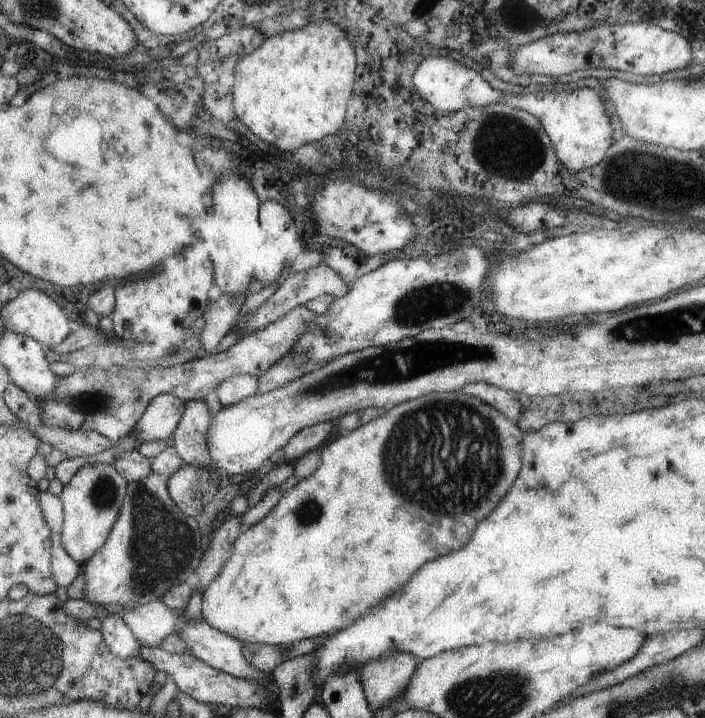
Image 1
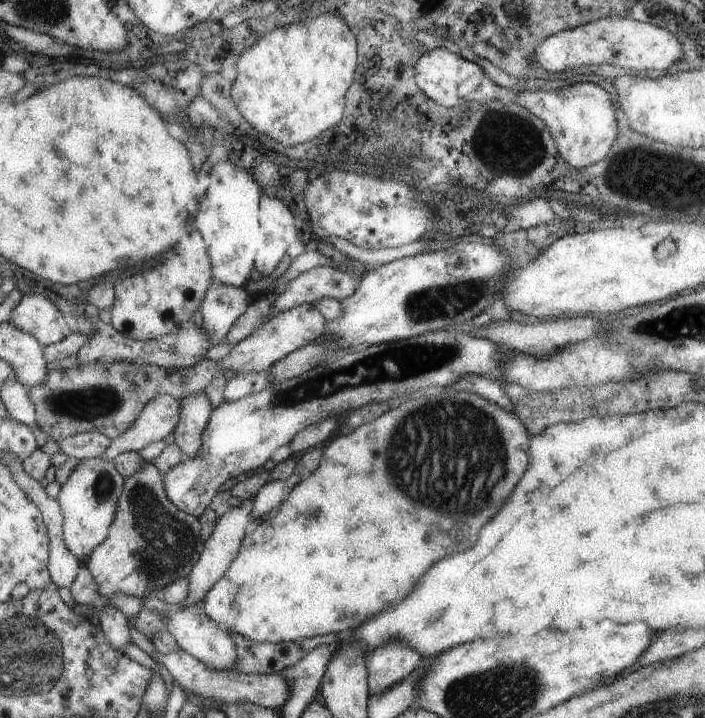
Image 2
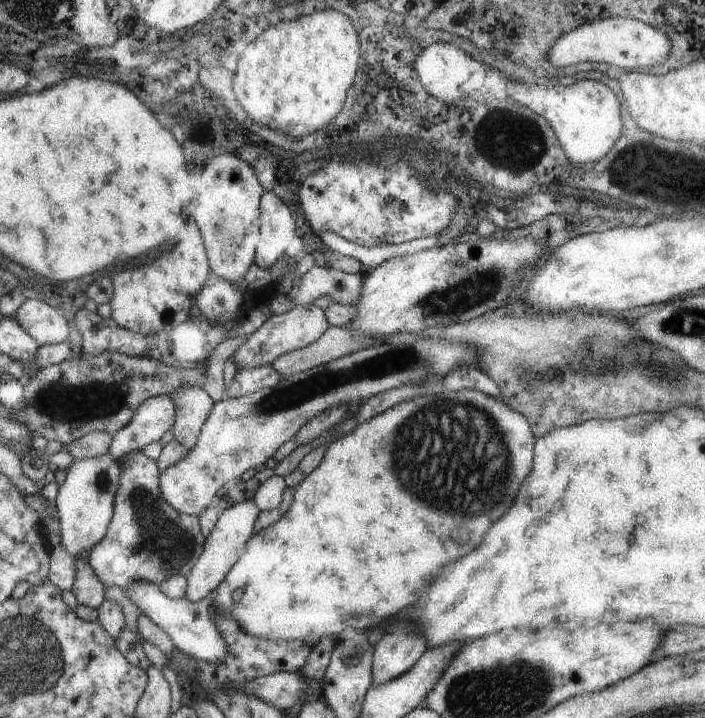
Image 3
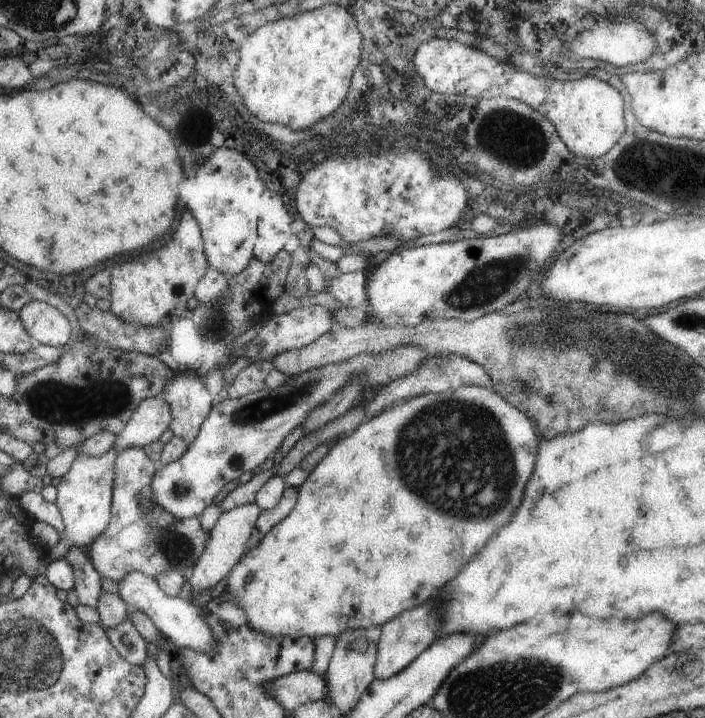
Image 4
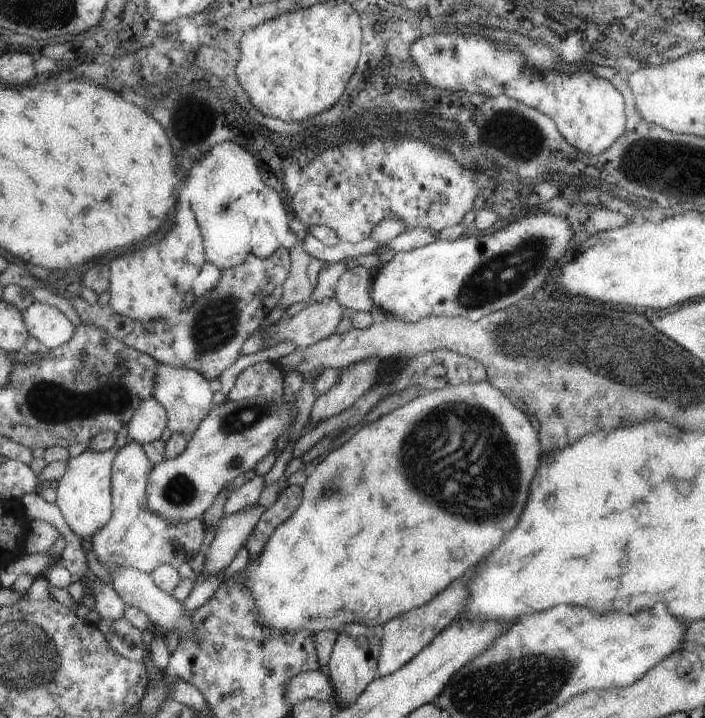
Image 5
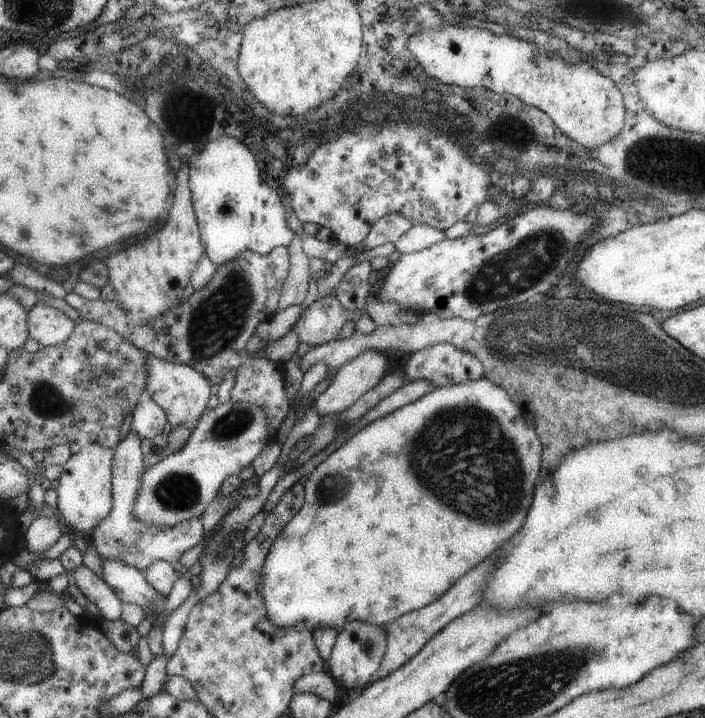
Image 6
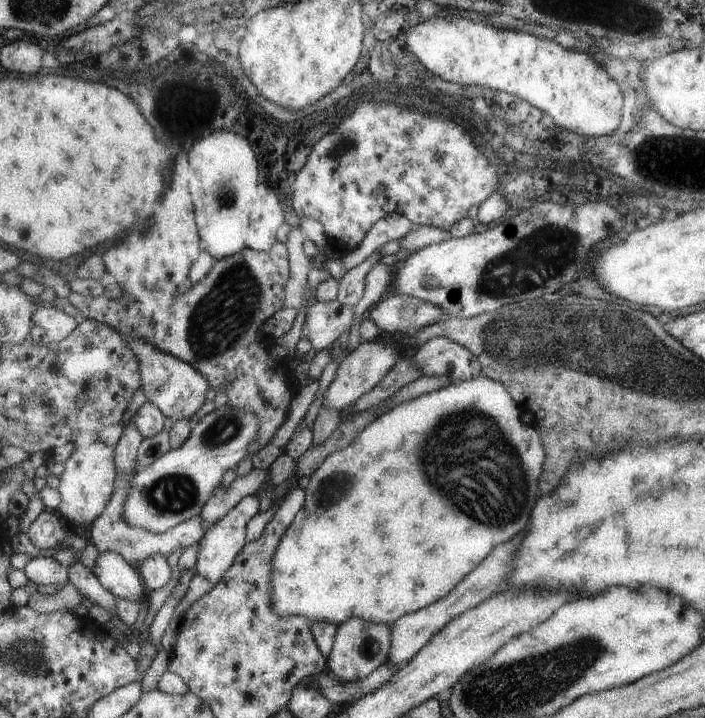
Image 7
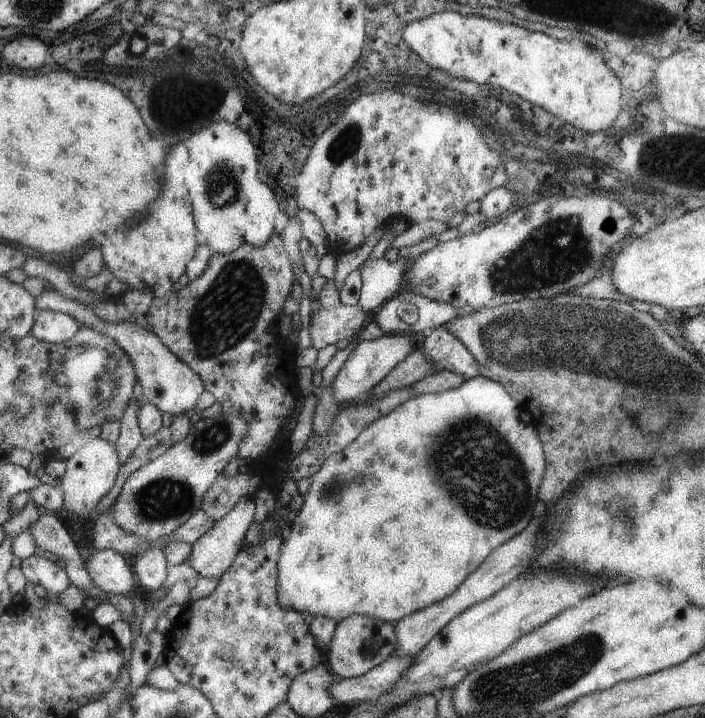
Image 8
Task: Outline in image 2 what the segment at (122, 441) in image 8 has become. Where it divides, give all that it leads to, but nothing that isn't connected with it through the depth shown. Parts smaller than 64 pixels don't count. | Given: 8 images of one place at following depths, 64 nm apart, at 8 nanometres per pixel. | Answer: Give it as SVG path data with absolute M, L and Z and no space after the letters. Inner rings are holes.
M146 461L136 474L126 478L108 538L85 559L98 594L108 602L119 593L135 597L148 590L160 594L174 580L188 579L200 560L204 548L198 534L200 520L176 507L168 497L164 477Z

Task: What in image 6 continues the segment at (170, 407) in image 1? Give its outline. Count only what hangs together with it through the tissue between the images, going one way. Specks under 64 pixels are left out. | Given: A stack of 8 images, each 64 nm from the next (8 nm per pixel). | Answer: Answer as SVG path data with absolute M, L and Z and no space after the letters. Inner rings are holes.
M145 397L136 405L132 414L131 430L141 440L154 438L164 430L167 422L167 413L155 400Z

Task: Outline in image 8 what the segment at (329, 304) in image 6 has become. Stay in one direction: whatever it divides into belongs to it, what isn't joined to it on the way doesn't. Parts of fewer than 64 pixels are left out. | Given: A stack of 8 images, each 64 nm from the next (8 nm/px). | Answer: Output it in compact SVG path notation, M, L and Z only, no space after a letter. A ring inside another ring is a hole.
M358 303L332 308L318 305L310 323L312 346L317 351L343 338L352 341L374 316L374 312L365 311Z

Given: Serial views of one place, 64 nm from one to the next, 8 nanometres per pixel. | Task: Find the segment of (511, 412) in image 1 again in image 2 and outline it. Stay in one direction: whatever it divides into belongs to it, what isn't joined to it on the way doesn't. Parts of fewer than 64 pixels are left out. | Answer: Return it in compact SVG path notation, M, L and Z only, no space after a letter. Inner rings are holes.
M464 376L456 380L449 389L479 394L484 400L492 401L492 404L500 405L506 412L514 413L514 402L510 396L504 392L501 383L490 380L488 376Z

